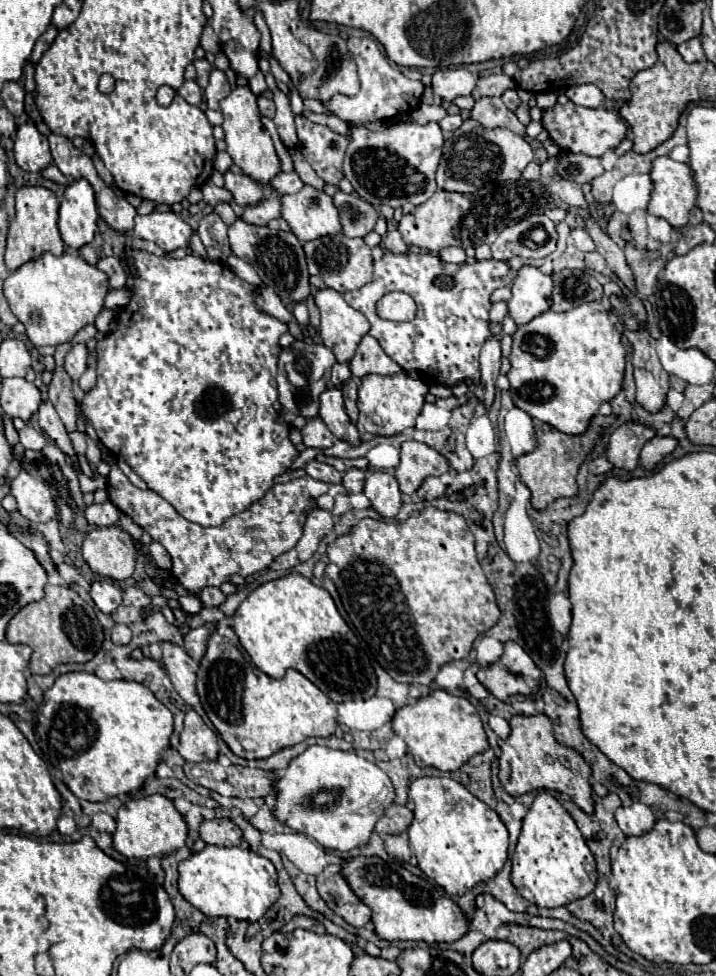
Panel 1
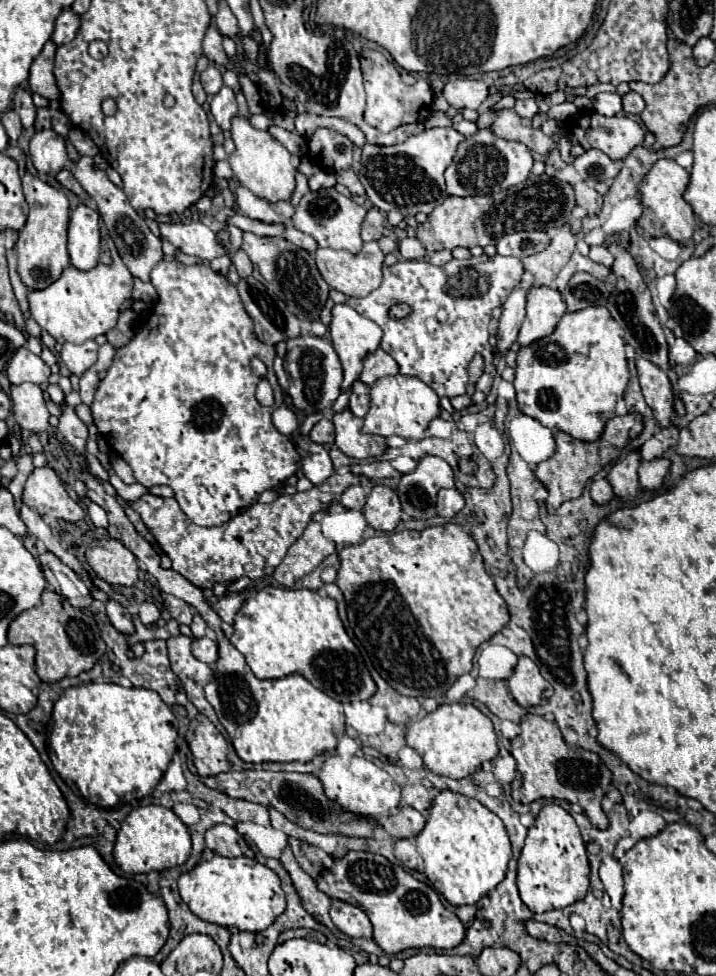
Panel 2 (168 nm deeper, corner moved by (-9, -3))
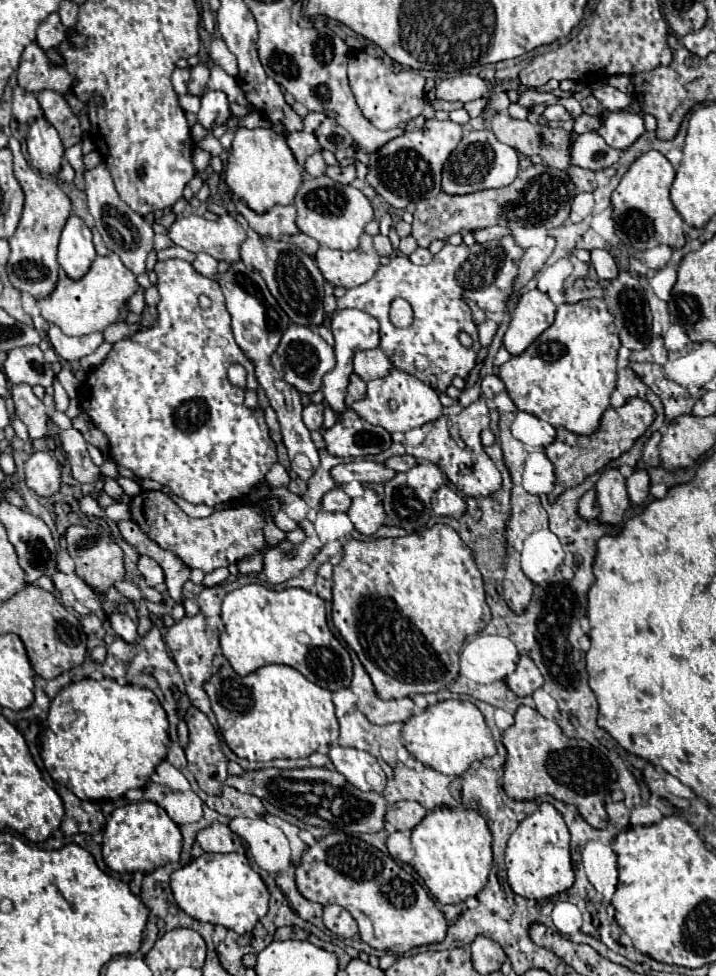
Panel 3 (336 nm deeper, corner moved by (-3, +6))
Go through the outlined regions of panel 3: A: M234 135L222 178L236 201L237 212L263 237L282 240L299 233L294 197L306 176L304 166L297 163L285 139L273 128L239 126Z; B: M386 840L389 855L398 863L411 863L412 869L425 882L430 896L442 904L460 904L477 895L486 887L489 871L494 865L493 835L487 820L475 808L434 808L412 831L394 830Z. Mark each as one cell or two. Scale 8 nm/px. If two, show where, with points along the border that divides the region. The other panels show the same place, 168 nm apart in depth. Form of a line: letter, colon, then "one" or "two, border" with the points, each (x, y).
A: two, border (235, 200), (240, 199), (259, 212), (263, 212), (275, 204), (293, 204)
B: two, border (410, 832), (410, 843), (414, 851), (411, 862)

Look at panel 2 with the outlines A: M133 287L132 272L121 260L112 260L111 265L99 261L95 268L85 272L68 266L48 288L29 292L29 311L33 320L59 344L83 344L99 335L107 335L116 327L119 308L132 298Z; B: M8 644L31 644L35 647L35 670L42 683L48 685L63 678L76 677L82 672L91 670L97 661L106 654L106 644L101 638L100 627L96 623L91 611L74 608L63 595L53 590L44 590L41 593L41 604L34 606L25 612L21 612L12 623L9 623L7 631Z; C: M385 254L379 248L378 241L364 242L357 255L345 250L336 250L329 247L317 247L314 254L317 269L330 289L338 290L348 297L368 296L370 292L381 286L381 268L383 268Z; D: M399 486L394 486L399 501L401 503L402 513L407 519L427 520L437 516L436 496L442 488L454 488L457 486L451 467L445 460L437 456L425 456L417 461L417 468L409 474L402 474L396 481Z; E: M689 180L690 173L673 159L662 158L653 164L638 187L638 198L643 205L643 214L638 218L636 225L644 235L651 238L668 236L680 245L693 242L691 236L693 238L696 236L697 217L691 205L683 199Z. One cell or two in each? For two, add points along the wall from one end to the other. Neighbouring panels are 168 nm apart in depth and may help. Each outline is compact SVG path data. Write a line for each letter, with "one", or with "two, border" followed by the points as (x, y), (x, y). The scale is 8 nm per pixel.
A: one
B: one
C: one
D: one
E: one

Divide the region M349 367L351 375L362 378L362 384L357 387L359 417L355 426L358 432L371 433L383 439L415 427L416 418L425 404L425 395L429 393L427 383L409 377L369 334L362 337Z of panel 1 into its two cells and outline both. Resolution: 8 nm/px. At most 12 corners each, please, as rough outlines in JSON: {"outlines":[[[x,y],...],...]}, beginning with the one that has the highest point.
{"outlines":[[[372,335],[349,361],[351,375],[392,376],[402,368]],[[404,370],[357,387],[358,432],[415,427],[428,384]]]}

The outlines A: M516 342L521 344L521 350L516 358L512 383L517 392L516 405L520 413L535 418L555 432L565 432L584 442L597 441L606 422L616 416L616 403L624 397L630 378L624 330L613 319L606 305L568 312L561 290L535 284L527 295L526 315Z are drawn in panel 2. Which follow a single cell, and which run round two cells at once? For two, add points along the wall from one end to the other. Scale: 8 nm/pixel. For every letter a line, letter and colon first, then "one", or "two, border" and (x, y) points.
A: two, border (566, 310), (558, 320), (553, 331), (521, 347)

